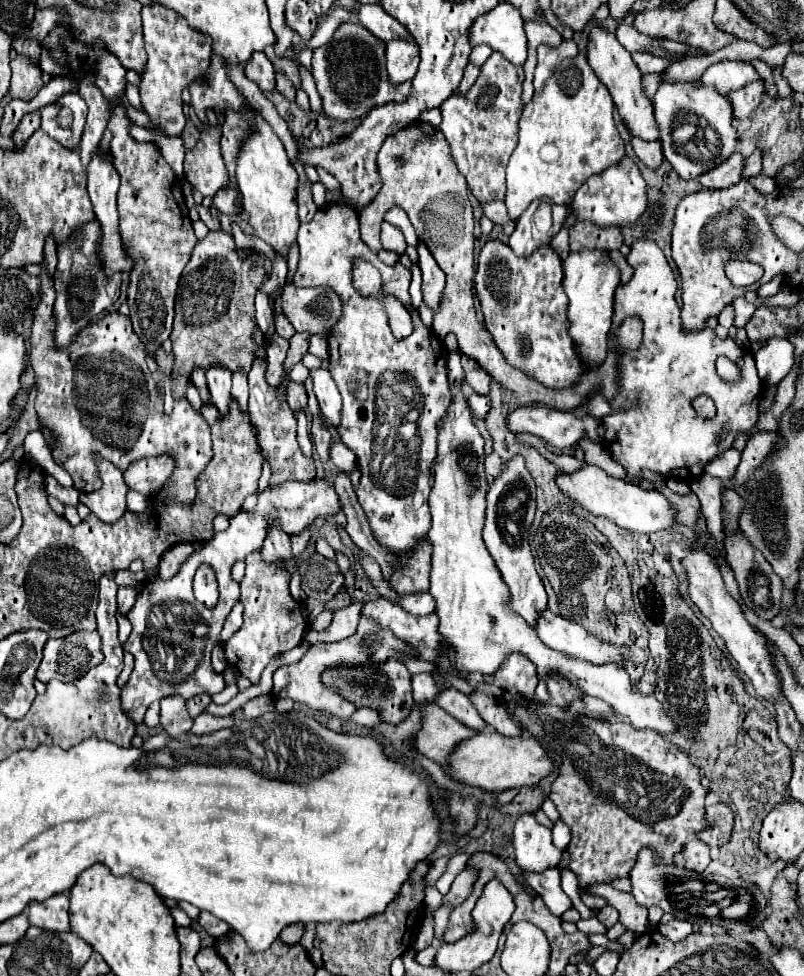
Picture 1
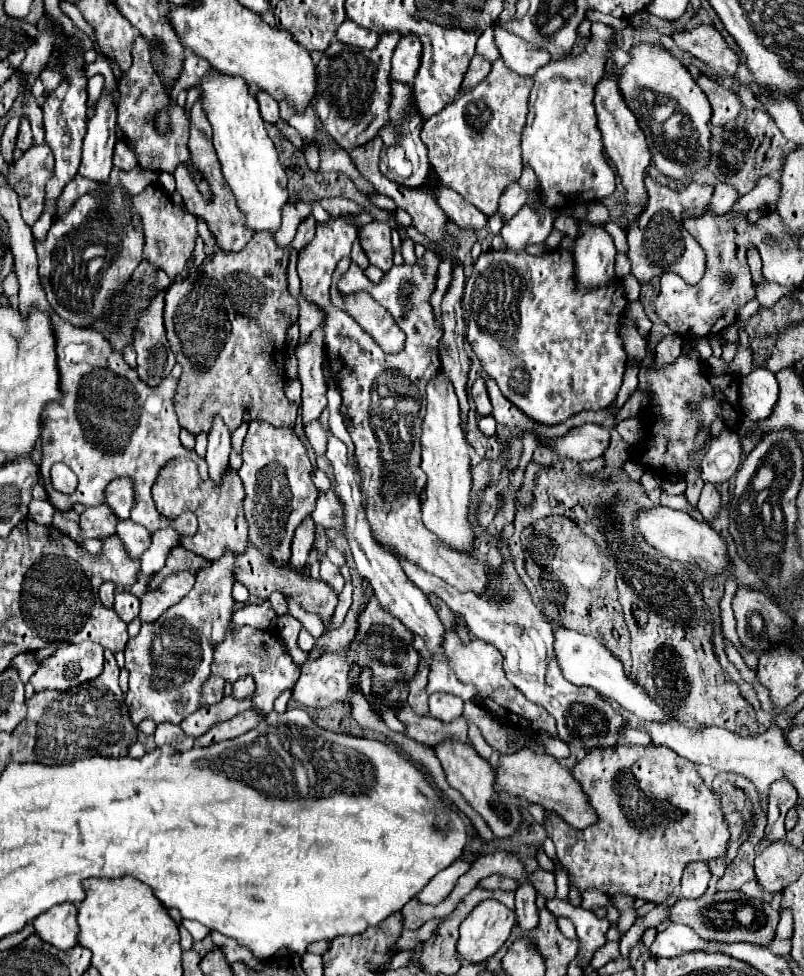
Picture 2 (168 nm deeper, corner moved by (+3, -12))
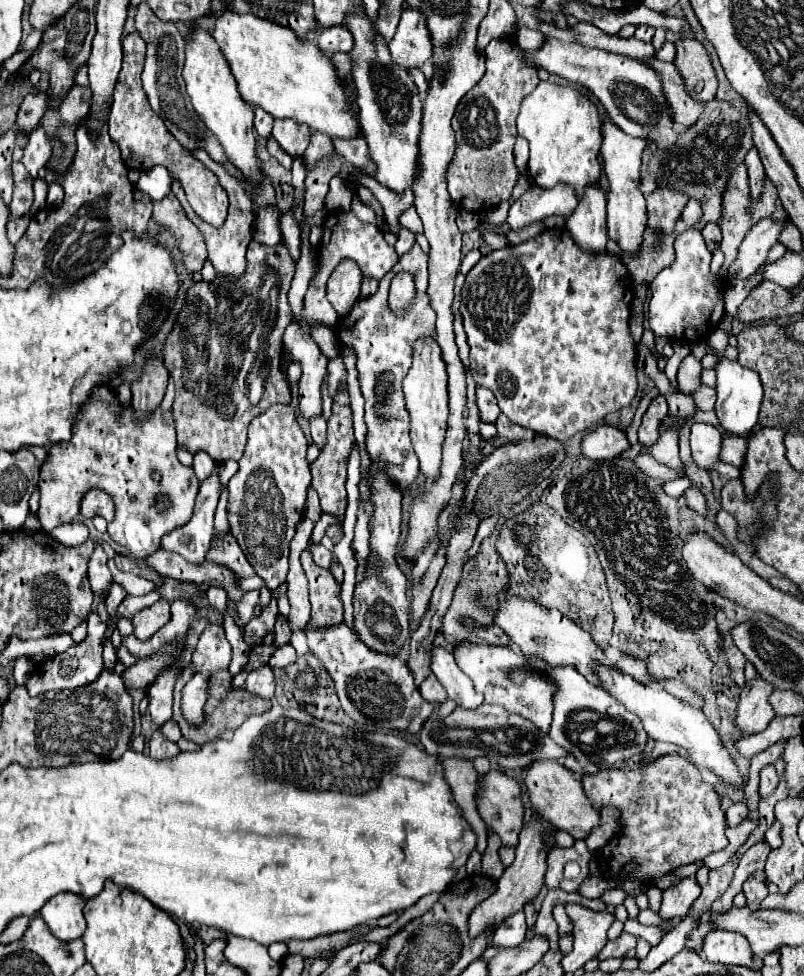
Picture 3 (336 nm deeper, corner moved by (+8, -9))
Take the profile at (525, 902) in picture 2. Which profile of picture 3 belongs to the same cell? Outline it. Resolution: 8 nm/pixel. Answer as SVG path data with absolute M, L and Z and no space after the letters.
M515 913L513 917L507 917L505 923L495 931L493 935L493 945L497 947L517 947L525 939L527 923L525 923L525 913Z

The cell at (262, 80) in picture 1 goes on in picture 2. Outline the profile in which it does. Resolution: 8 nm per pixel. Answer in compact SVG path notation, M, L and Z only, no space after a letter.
M260 92L260 94L256 96L256 100L258 100L258 104L260 104L260 114L262 114L264 122L276 124L280 116L278 116L278 104L274 102L274 98L268 96L268 94L264 94L264 92Z

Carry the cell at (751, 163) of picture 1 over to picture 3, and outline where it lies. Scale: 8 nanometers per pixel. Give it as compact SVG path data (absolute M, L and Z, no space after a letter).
M691 199L691 201L685 205L681 219L677 221L677 231L679 231L679 233L683 233L685 229L693 227L693 225L701 219L701 215L703 215L703 209L701 209L699 199Z

